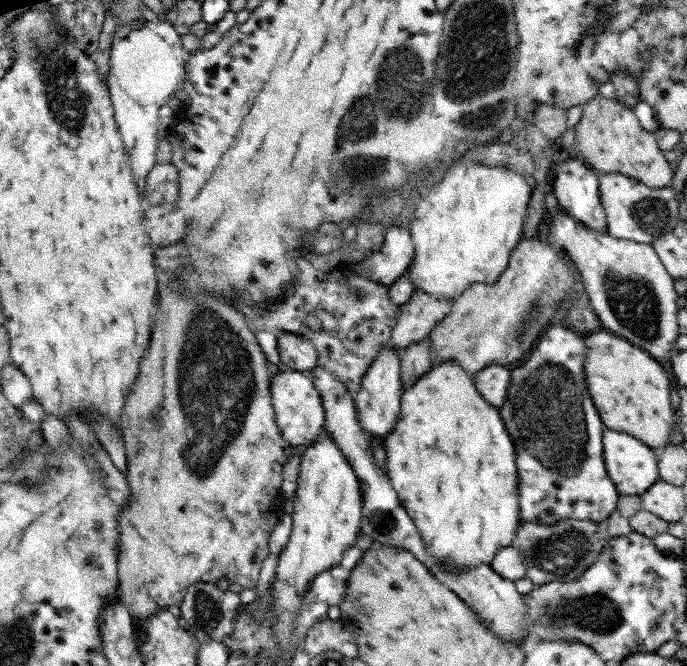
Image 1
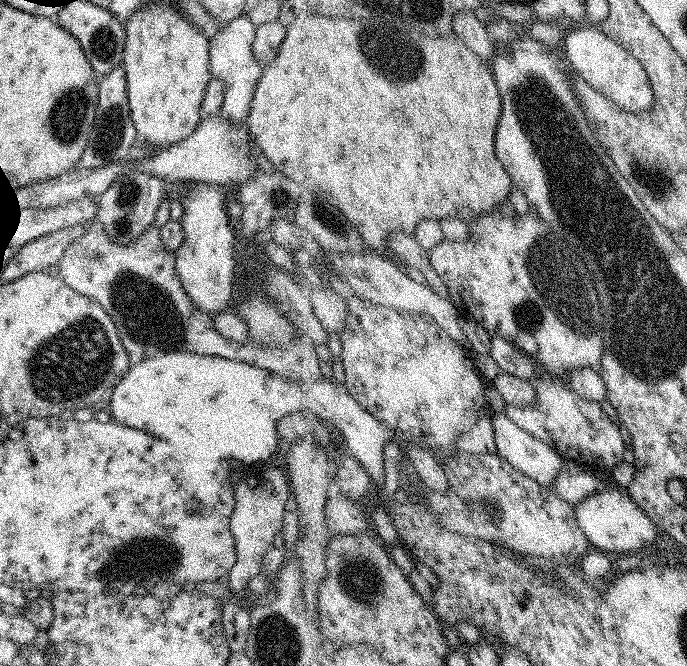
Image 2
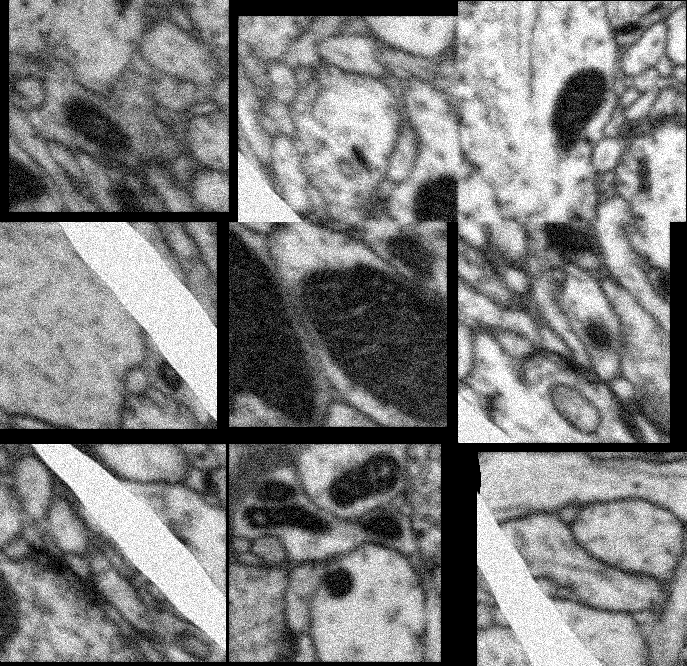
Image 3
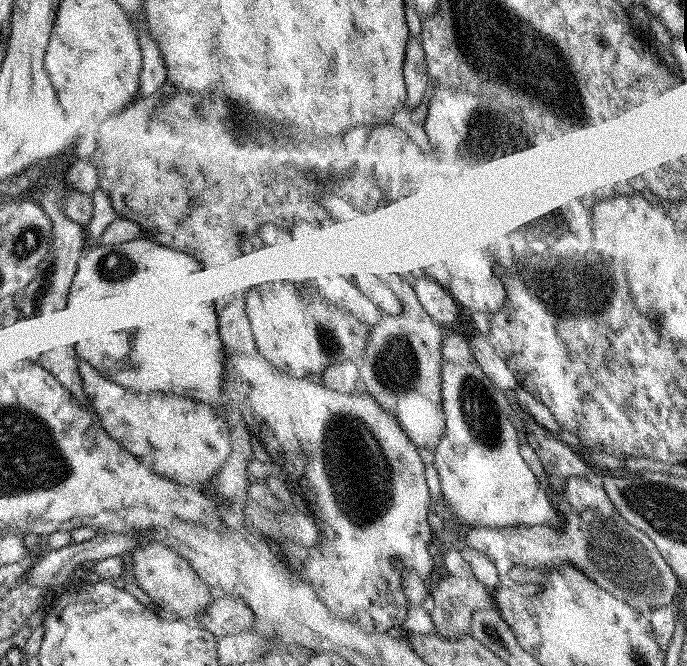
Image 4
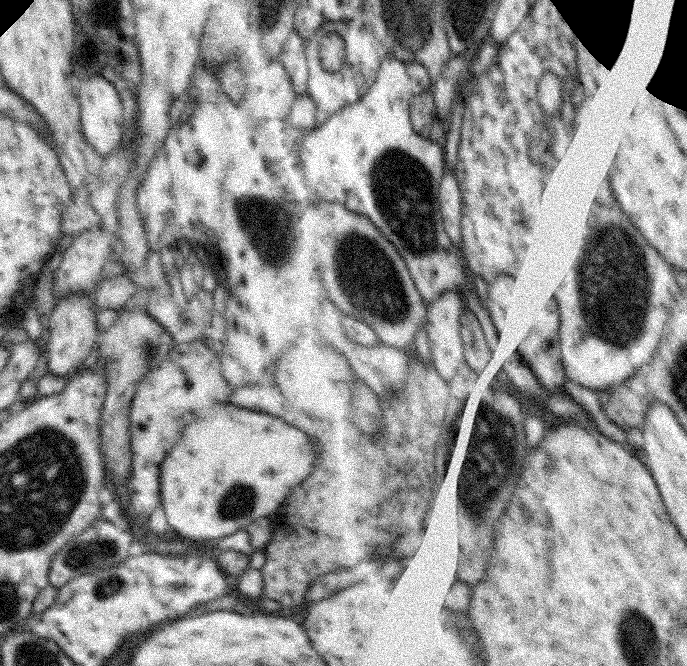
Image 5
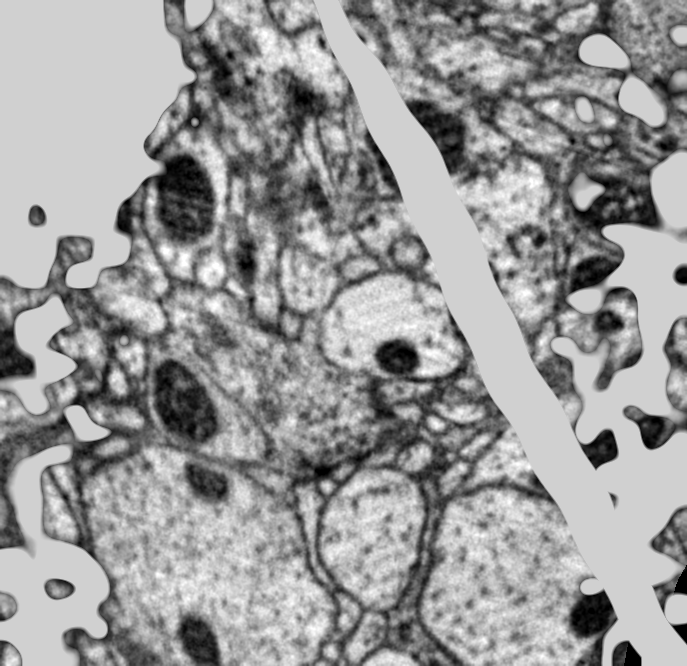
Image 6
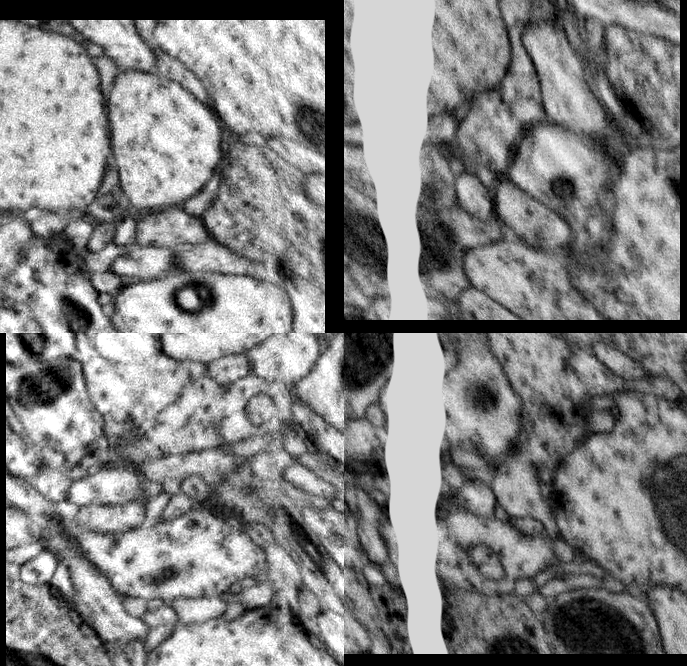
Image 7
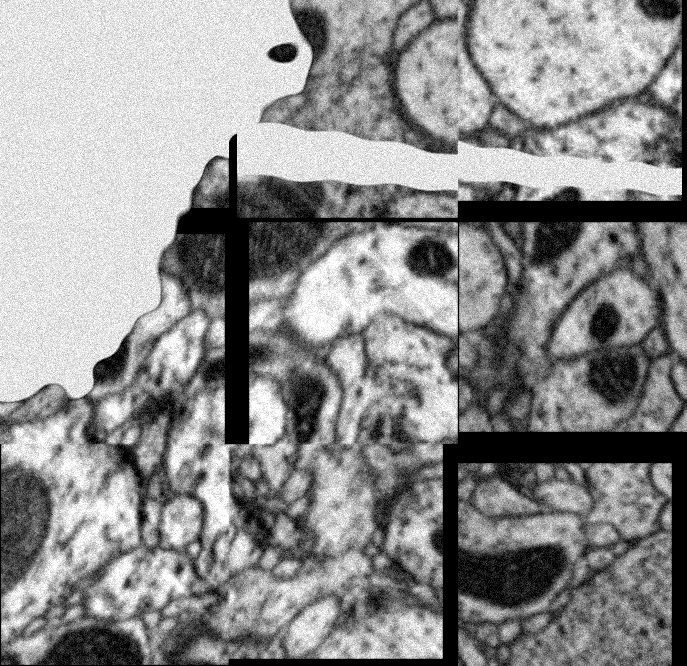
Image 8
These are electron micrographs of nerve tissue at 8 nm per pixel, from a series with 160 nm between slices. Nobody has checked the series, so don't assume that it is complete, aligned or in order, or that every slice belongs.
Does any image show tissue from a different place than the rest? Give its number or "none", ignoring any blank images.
1

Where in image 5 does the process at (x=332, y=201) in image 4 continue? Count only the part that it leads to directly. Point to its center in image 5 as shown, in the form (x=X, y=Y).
(x=369, y=277)

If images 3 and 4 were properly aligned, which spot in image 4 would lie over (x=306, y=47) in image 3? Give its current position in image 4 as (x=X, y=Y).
(x=231, y=236)

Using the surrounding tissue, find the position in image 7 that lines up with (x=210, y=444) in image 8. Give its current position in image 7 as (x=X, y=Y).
(x=480, y=423)

